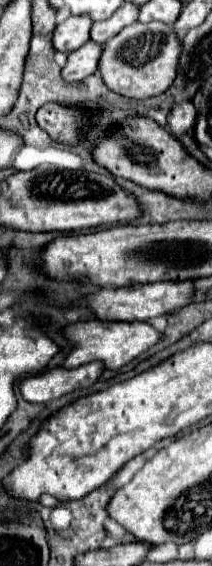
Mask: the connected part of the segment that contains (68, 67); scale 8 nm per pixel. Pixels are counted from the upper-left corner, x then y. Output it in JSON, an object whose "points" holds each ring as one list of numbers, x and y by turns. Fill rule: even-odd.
{"points":[[89,40,81,48,73,50,63,68,63,78,69,82,79,82,79,80,87,78,89,74,93,74,99,66,99,56,103,54,101,50,103,50,103,46,95,44,93,40]]}

